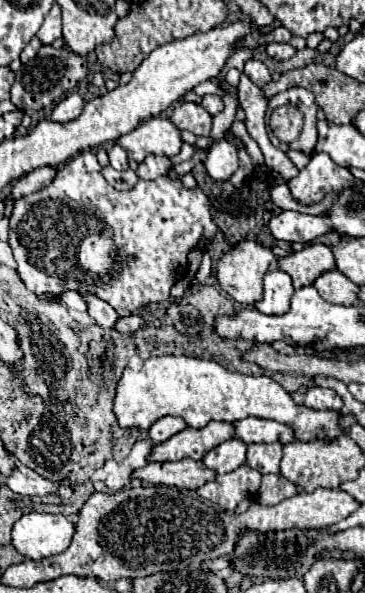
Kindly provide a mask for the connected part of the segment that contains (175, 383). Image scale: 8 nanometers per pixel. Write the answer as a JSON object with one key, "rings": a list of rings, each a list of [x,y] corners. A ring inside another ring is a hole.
{"rings":[[[159,356],[149,358],[139,372],[125,368],[115,386],[113,412],[121,428],[149,430],[153,422],[163,416],[179,416],[191,428],[203,428],[211,420],[235,422],[247,416],[271,418],[281,424],[295,428],[299,440],[309,442],[317,438],[329,438],[343,434],[335,428],[335,416],[339,412],[319,412],[305,406],[295,406],[291,394],[283,390],[277,382],[267,376],[245,376],[239,372],[229,372],[213,360],[191,358],[191,356]]]}

